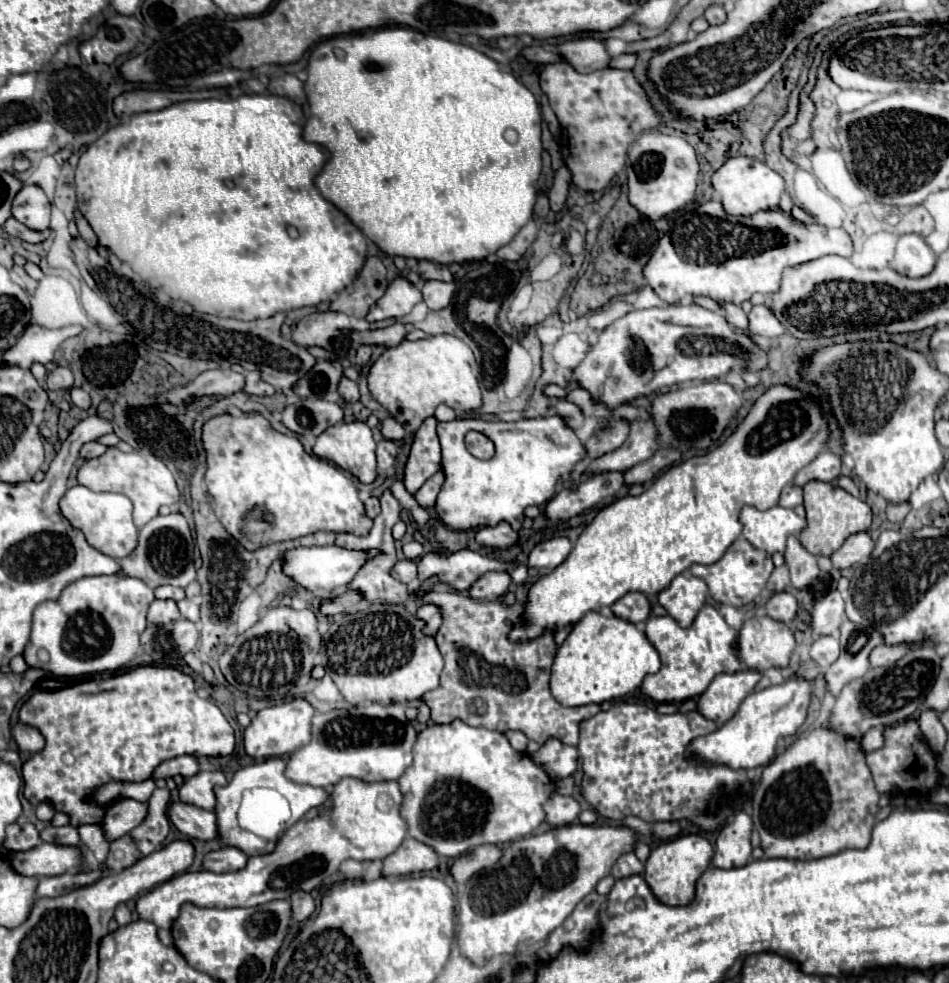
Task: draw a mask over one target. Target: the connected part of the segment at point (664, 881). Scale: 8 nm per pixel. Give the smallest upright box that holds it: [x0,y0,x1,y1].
[644,834,714,906]

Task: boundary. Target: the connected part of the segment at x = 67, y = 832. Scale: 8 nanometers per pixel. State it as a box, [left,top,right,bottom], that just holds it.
[40,826,80,846]

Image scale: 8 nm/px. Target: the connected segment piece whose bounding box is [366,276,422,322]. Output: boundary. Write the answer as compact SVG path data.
M396 276L388 284L382 300L378 300L374 308L370 308L370 312L366 314L366 320L376 322L376 320L406 316L420 300L422 300L422 292L414 284L410 284L406 278Z

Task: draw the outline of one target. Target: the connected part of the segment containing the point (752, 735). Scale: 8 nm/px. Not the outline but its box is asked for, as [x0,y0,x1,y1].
[690,676,812,770]

